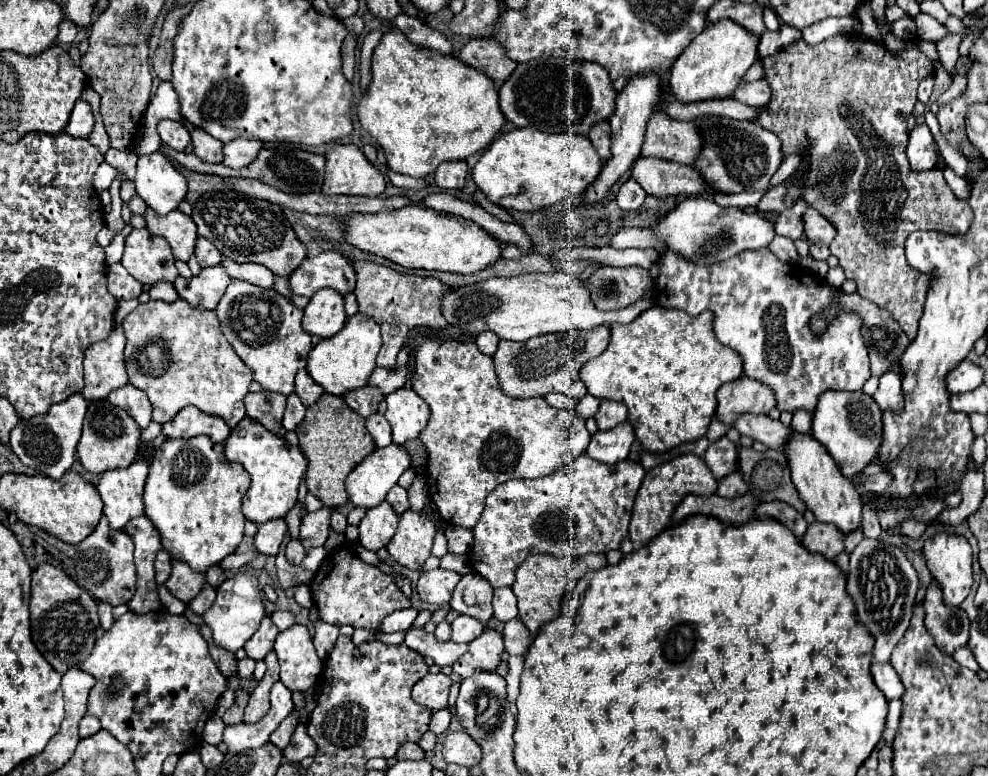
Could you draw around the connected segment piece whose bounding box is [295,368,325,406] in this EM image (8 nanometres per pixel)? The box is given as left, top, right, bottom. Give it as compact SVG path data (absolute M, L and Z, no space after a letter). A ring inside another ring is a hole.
M305 368L297 372L297 376L295 376L295 394L301 398L301 402L303 402L305 406L313 404L323 392L325 392L325 390L323 390L317 382L313 382L313 378L307 374Z

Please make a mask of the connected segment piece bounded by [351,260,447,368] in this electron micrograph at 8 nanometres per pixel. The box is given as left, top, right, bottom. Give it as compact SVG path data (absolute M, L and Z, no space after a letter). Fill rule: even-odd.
M367 260L353 262L351 266L357 276L357 284L353 292L357 296L359 310L373 316L373 320L381 326L383 346L377 354L377 366L381 368L395 366L395 358L403 348L403 342L407 342L409 332L417 328L447 328L447 322L439 310L441 296L447 292L441 280L423 278L415 274L399 274L389 266L367 262Z

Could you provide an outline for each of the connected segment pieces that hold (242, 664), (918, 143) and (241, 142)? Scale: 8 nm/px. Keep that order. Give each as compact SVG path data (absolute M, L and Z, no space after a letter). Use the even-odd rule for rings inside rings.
M243 658L243 660L239 660L237 668L239 668L239 676L241 676L241 680L245 680L245 682L251 682L251 680L253 680L253 668L255 668L255 662L253 662L251 658Z
M919 124L909 132L909 144L905 152L911 170L931 170L935 166L937 156L933 148L933 136L927 124Z
M235 138L223 146L223 156L225 156L223 164L233 170L241 170L255 160L255 156L261 148L263 148L263 144L259 140Z

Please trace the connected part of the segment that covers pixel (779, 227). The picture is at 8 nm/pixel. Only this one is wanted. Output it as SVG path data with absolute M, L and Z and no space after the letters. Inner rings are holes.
M799 200L797 206L793 206L791 210L783 212L777 222L775 222L775 232L779 236L787 236L791 240L797 240L797 238L803 238L803 214L811 208L809 202L803 202Z

